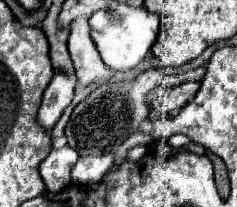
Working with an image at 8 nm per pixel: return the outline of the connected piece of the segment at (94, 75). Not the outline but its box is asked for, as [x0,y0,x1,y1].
[69,16,111,86]

